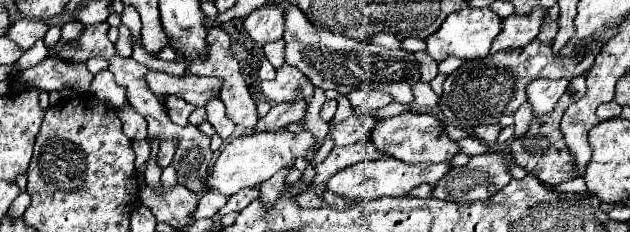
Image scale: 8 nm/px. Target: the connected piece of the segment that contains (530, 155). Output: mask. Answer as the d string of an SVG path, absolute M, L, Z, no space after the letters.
M587 73L575 77L567 91L563 93L563 97L555 103L555 109L547 115L537 115L533 117L531 121L531 127L527 131L527 135L523 137L517 137L513 143L511 143L511 157L513 157L513 163L523 167L529 175L537 177L541 183L547 183L547 185L559 185L559 183L565 183L565 181L571 181L575 179L575 159L571 159L571 153L567 151L567 143L561 135L561 129L559 129L559 123L561 123L561 117L565 113L565 109L569 105L573 105L577 99L581 99L585 95L585 79L587 79Z

